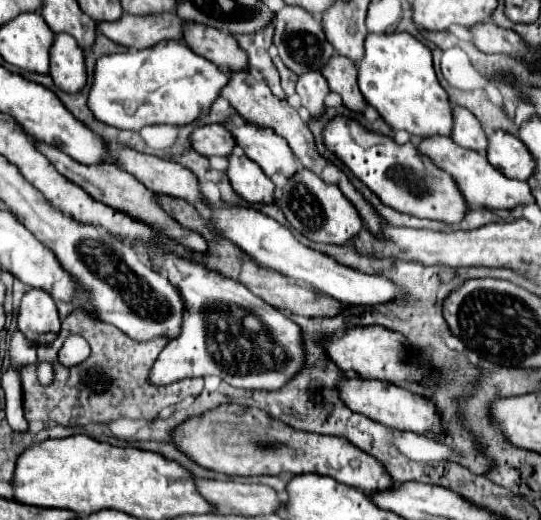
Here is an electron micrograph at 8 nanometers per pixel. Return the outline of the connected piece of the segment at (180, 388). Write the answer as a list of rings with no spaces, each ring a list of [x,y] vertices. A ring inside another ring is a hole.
[[[81,309],[73,311],[65,321],[59,337],[51,345],[41,345],[37,349],[37,361],[49,361],[55,369],[55,377],[49,385],[41,385],[35,377],[35,365],[27,365],[21,371],[23,387],[23,411],[29,423],[29,430],[38,433],[44,423],[59,425],[87,425],[87,423],[109,423],[121,417],[153,421],[163,407],[181,403],[185,397],[197,397],[203,389],[203,379],[183,379],[165,387],[155,387],[147,381],[153,361],[167,345],[167,339],[153,339],[149,343],[137,343],[129,339],[123,331],[109,323],[91,321]],[[71,333],[81,333],[81,337],[91,345],[91,355],[85,363],[75,367],[63,367],[57,361],[57,351]]]

